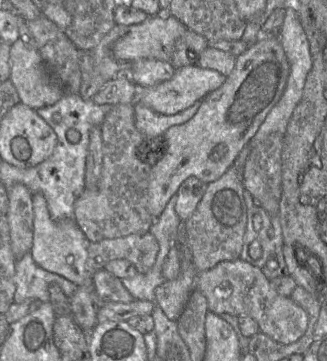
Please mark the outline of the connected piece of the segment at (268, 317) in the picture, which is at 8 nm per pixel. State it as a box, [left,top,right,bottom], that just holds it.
[195,259,307,343]

